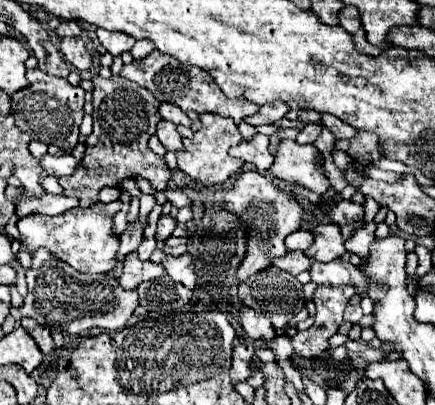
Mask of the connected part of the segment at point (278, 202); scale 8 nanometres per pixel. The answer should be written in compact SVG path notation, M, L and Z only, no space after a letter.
M245 170L240 174L233 187L225 195L226 200L223 206L243 218L243 222L247 226L255 228L247 234L247 254L241 262L241 266L237 268L237 282L245 282L249 276L269 268L273 264L273 258L281 258L287 254L287 246L285 246L285 238L295 232L301 226L303 220L303 206L293 200L285 190L281 190L279 186L275 186L267 176L263 176L261 172L253 172L253 170Z

